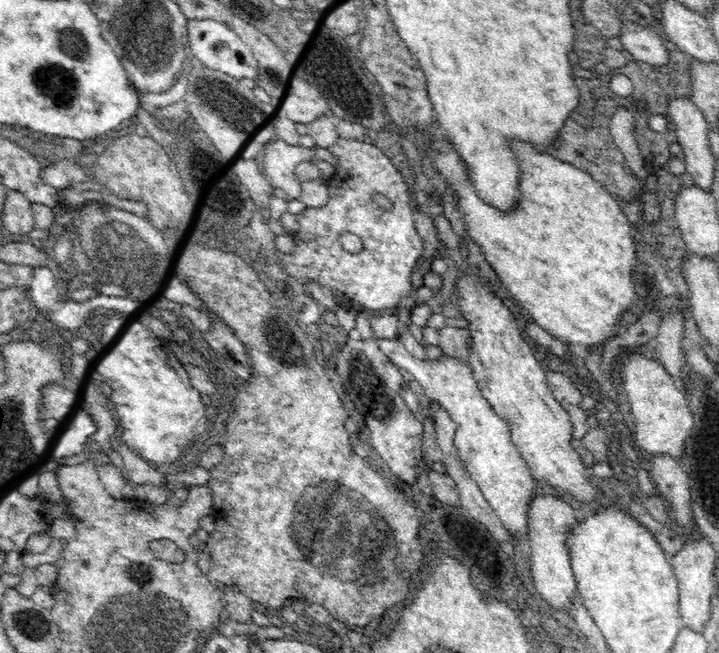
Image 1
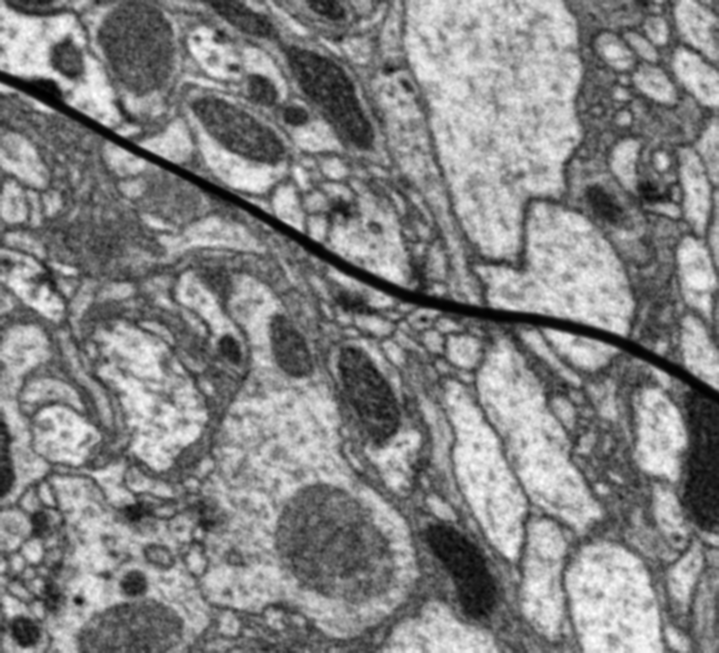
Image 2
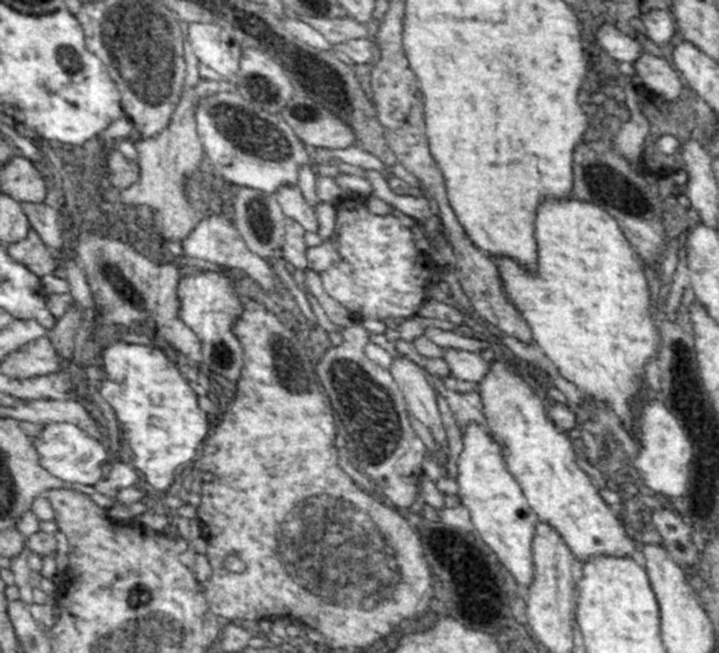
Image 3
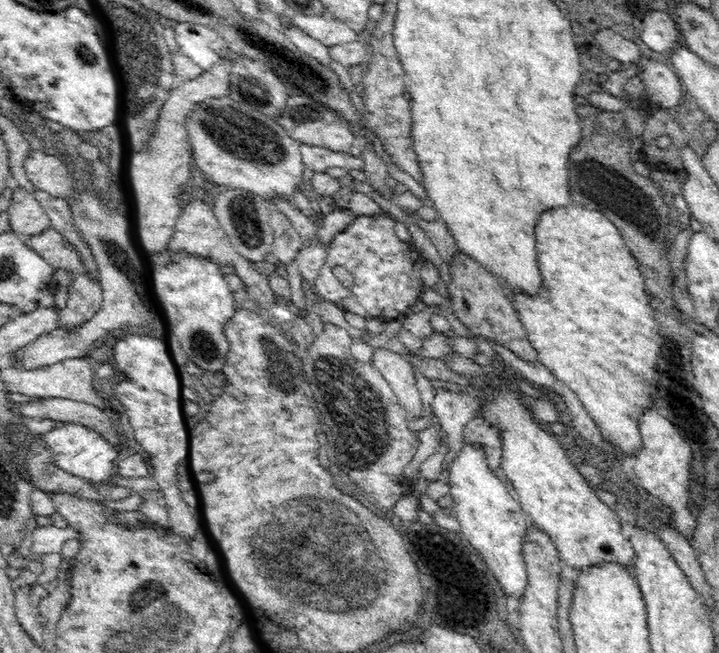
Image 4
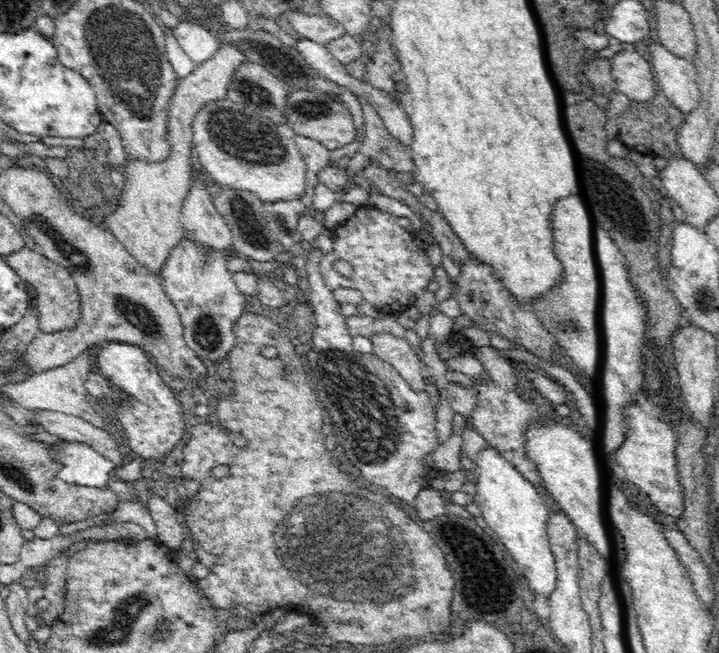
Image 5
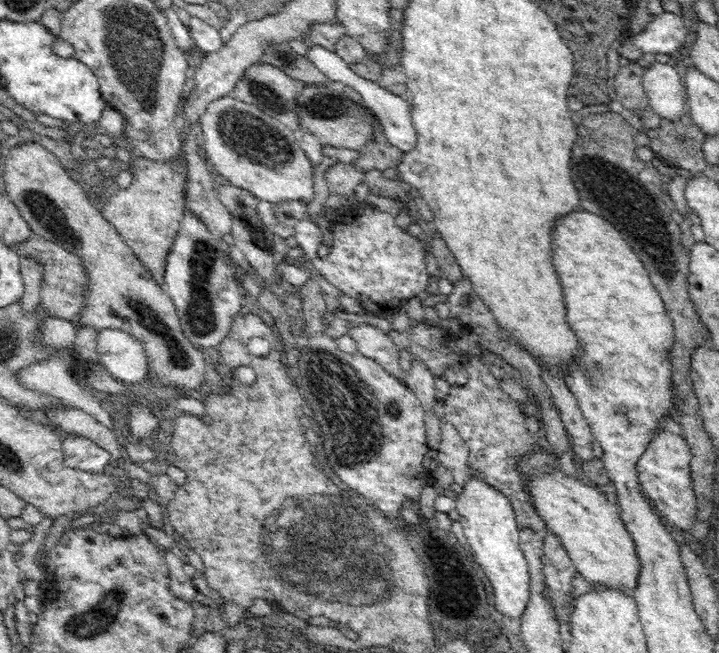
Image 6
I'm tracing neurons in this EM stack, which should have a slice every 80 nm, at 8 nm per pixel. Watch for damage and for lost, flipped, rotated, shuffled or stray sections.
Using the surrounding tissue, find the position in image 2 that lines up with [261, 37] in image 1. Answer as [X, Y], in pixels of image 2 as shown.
[259, 49]

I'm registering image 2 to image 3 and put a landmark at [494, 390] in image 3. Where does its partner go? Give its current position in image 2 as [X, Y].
[491, 378]

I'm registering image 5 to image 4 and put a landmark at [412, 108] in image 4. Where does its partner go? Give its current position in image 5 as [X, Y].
[413, 100]

